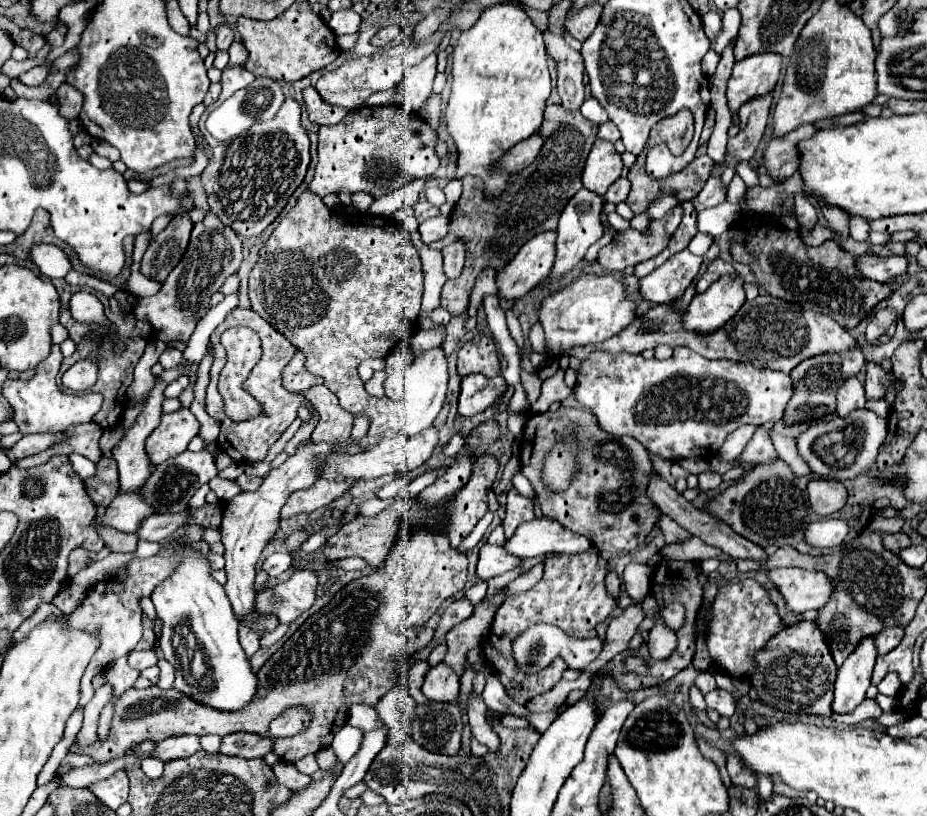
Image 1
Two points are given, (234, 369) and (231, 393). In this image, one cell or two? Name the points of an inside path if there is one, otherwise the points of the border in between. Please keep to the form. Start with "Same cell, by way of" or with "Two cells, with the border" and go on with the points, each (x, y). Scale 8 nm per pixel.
Same cell, by way of (232, 381)

